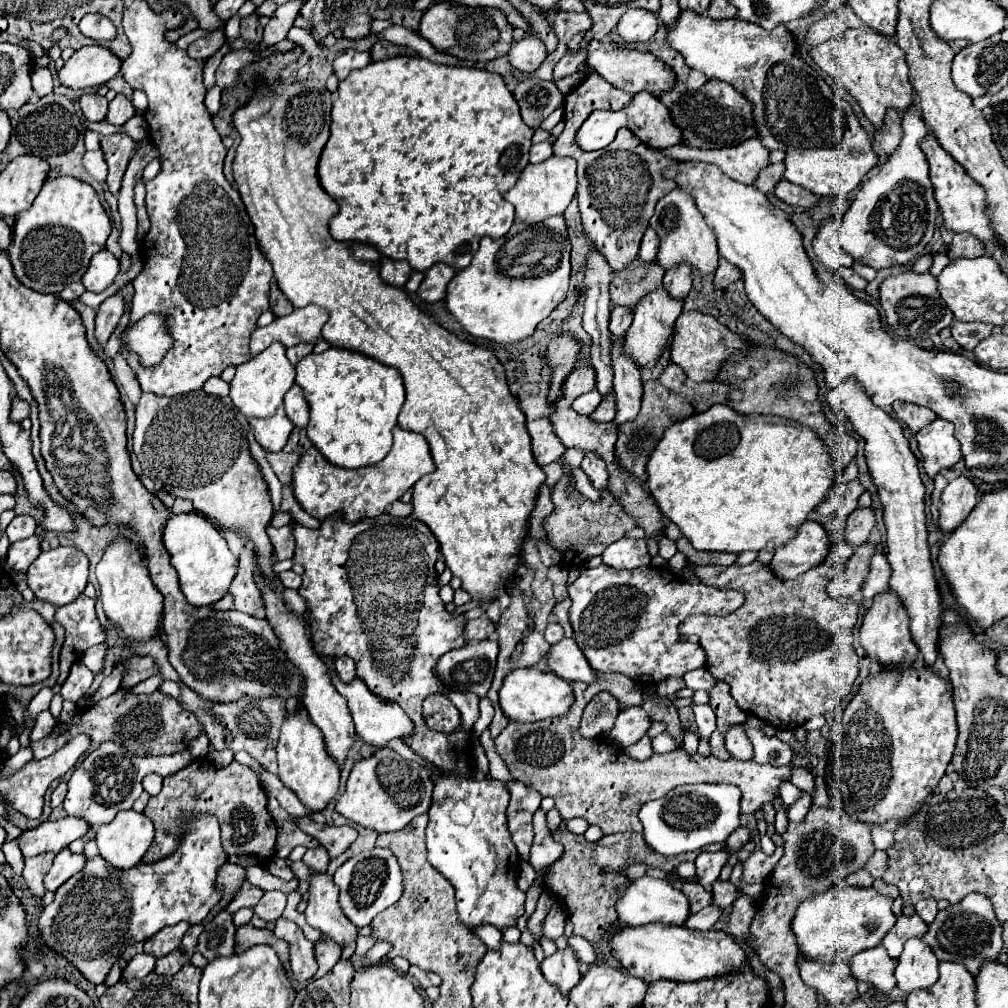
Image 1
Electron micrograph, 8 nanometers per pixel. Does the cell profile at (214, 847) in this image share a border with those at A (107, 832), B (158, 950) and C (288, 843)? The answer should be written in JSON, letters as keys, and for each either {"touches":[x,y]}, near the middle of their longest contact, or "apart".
{"A":{"touches":[117,867]},"B":{"touches":[165,926]},"C":"apart"}

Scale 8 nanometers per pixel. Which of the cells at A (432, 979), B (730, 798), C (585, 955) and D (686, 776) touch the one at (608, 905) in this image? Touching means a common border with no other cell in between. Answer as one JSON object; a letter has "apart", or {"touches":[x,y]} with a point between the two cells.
{"A":"apart","B":{"touches":[661,854]},"C":{"touches":[583,937]},"D":{"touches":[624,832]}}

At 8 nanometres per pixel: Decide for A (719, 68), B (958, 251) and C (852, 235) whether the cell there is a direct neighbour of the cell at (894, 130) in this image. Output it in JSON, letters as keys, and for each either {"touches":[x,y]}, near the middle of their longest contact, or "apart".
{"A":{"touches":[874,150]},"B":"apart","C":{"touches":[900,139]}}

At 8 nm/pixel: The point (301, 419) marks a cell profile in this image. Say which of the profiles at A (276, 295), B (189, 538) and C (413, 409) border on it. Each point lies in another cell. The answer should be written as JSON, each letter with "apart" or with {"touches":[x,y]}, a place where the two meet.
{"A":"apart","B":"apart","C":"apart"}

